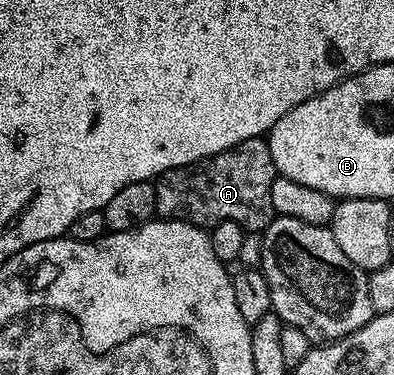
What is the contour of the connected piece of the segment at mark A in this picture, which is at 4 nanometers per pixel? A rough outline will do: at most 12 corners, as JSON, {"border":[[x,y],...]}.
{"border":[[265,139],[153,181],[156,213],[261,233],[276,213]]}

